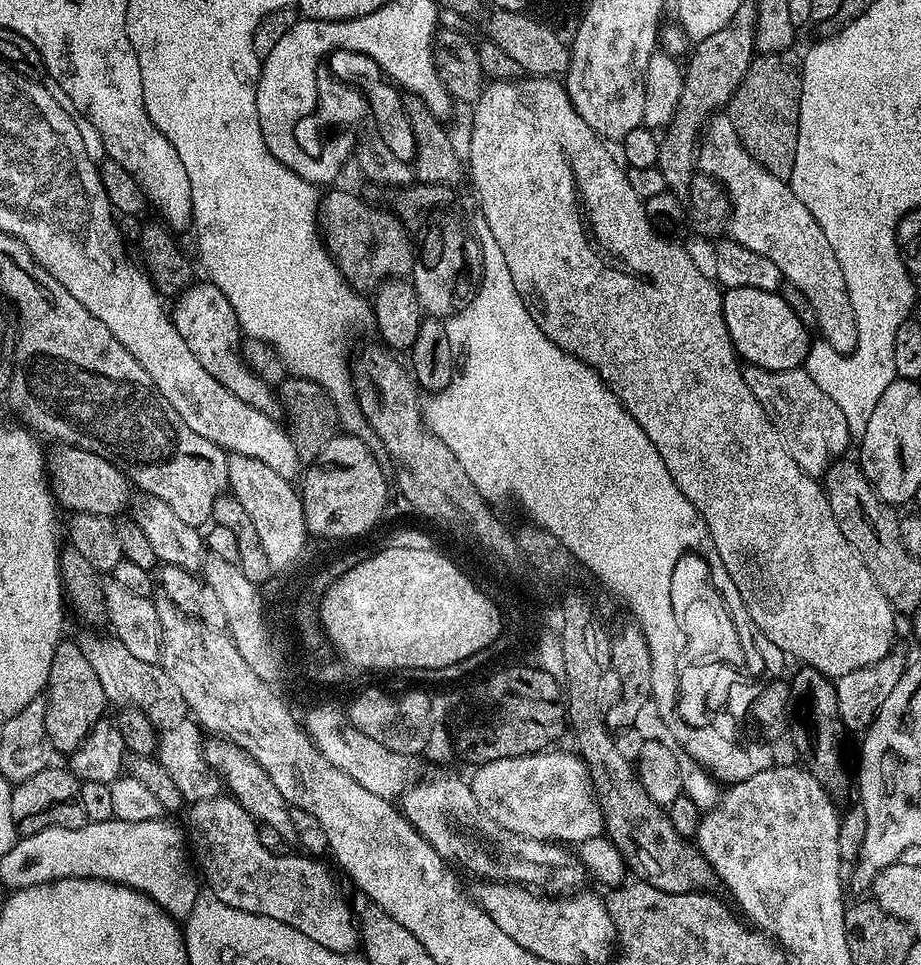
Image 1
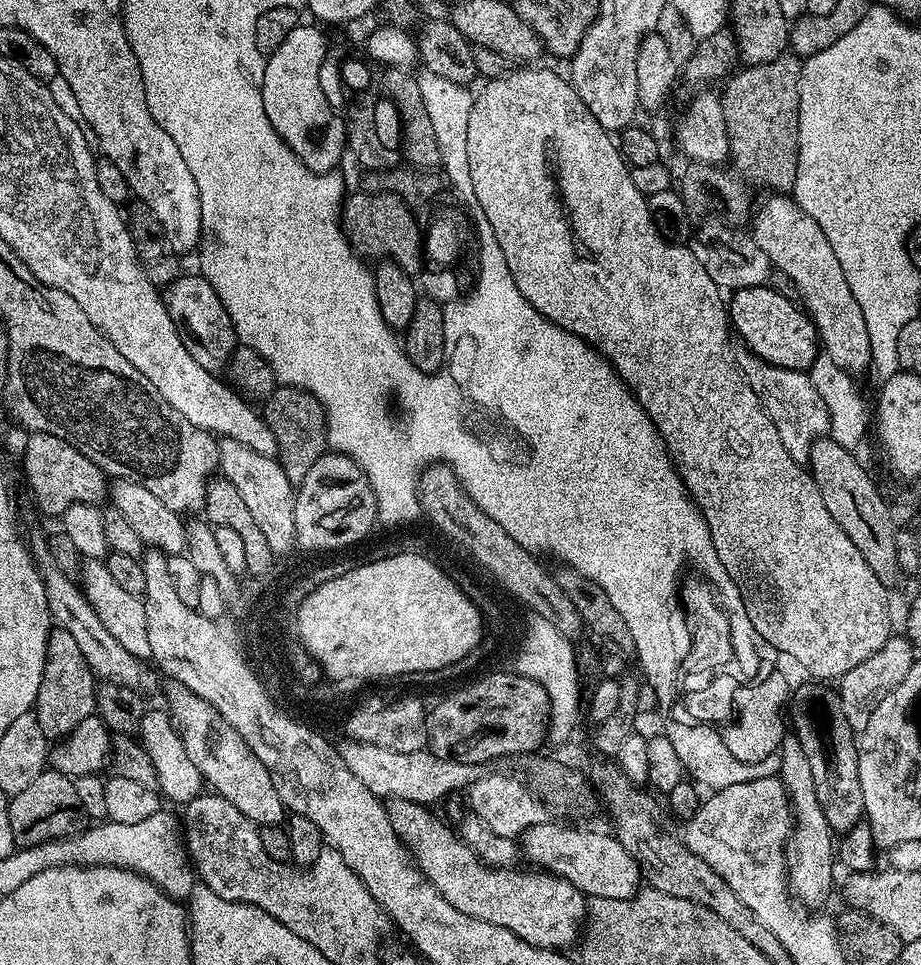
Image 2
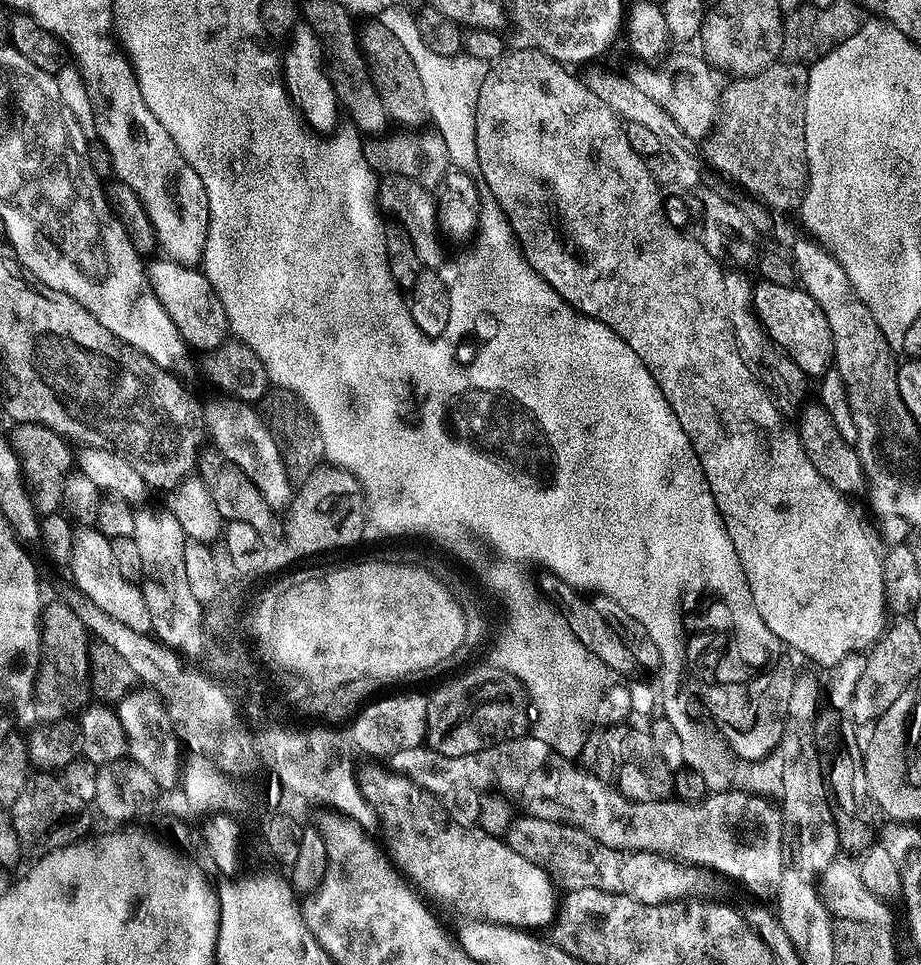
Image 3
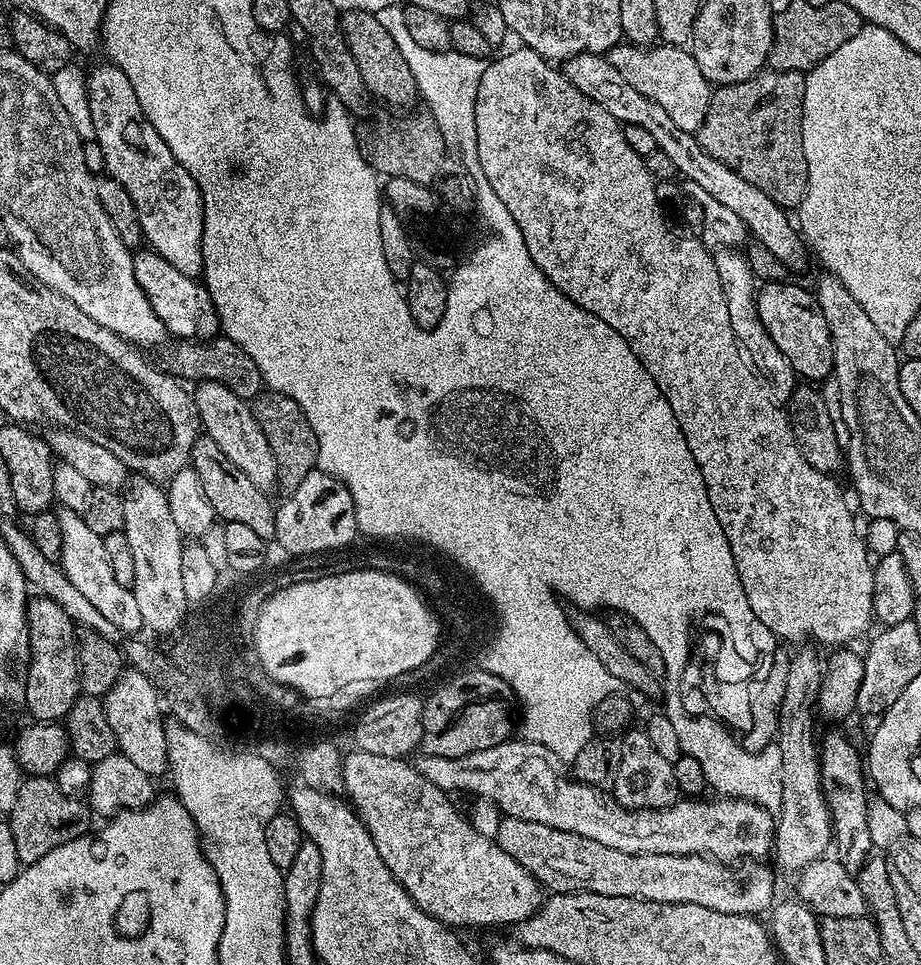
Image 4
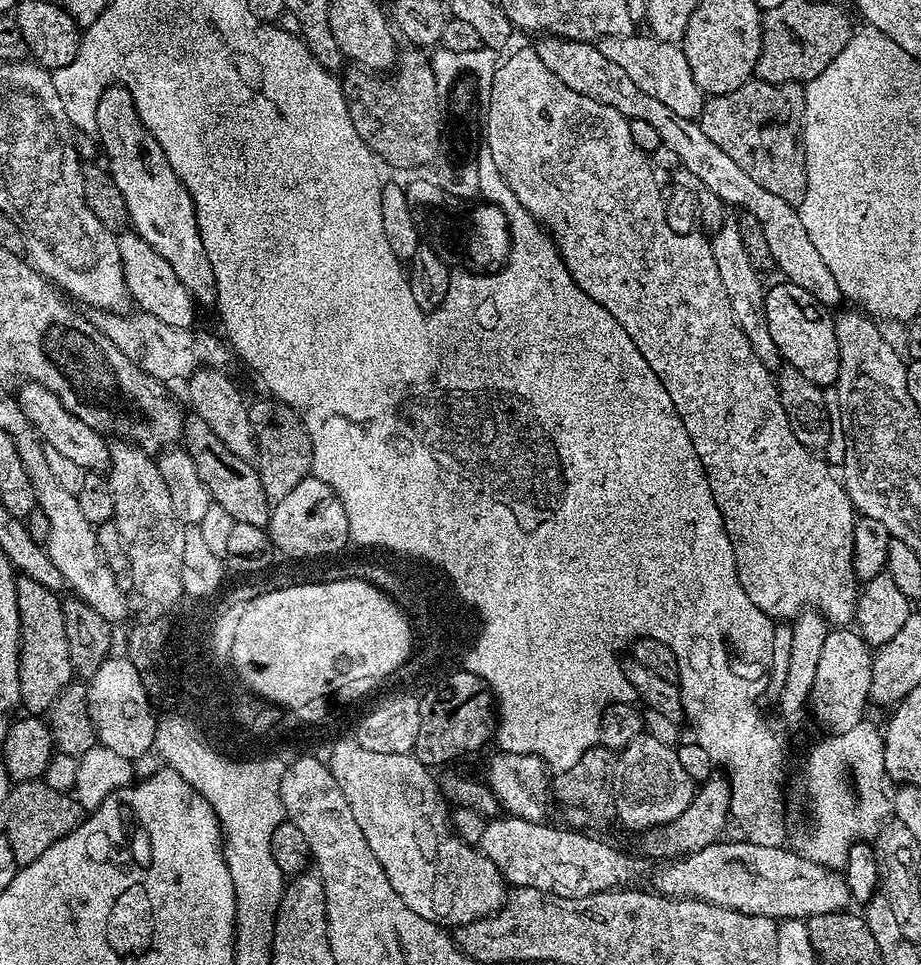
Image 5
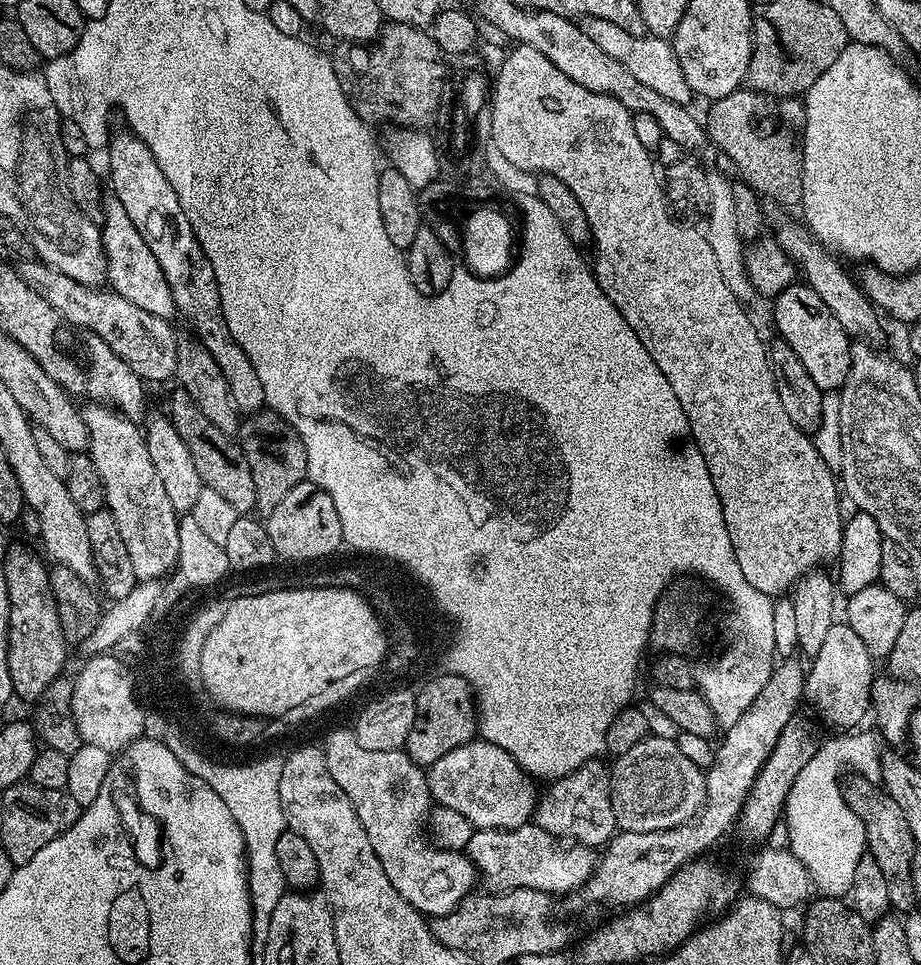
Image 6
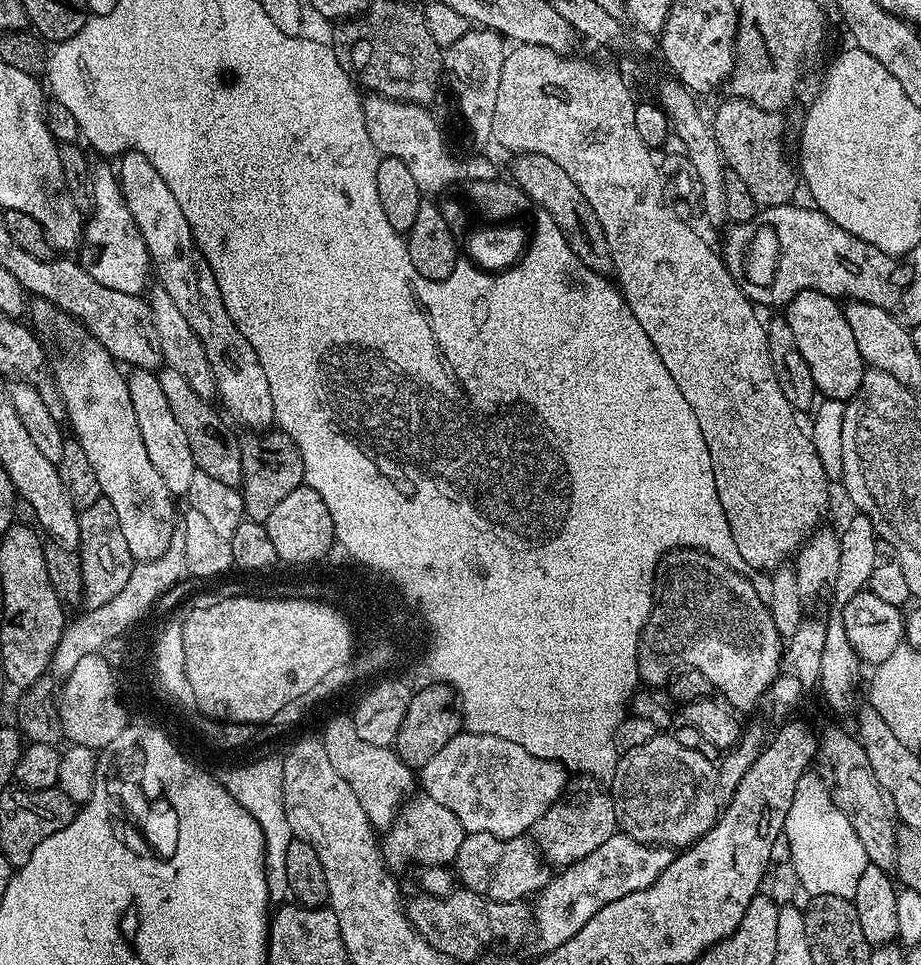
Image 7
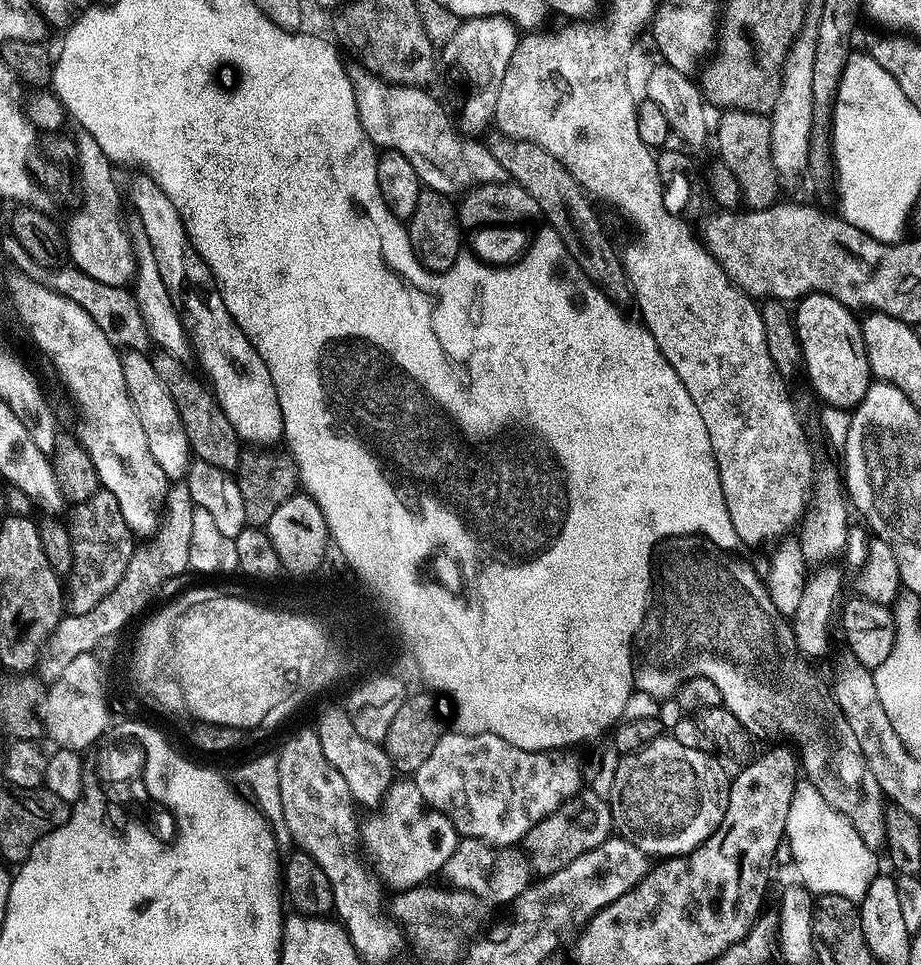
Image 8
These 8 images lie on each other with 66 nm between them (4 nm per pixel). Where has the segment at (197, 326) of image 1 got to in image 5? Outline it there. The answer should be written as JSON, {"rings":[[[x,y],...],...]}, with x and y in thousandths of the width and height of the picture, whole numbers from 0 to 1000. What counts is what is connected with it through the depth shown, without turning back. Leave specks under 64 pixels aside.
{"rings":[[[147,238],[129,241],[126,250],[128,263],[135,281],[135,291],[139,297],[142,314],[153,323],[162,323],[167,330],[180,334],[180,338],[207,341],[213,332],[215,316],[200,296],[193,292],[185,272],[163,255]]]}

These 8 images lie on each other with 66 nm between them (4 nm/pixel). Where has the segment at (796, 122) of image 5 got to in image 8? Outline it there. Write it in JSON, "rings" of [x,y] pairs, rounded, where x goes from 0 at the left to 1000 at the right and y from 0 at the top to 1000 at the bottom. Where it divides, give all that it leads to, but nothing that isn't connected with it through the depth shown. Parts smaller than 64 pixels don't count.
{"rings":[[[790,114],[785,117],[782,124],[782,134],[776,134],[775,145],[782,148],[781,165],[793,172],[797,184],[803,194],[805,208],[813,217],[836,216],[840,205],[847,199],[846,190],[838,191],[840,179],[838,177],[838,156],[836,155],[837,123],[834,120],[824,120],[822,116],[801,116]]]}

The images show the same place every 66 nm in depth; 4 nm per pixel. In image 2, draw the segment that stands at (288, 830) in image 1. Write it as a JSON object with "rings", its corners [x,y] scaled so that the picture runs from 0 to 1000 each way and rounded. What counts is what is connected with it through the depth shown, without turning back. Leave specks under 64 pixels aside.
{"rings":[[[198,710],[186,711],[180,731],[183,741],[195,758],[206,790],[220,802],[223,811],[278,855],[305,855],[311,848],[311,838],[289,794],[228,728]]]}

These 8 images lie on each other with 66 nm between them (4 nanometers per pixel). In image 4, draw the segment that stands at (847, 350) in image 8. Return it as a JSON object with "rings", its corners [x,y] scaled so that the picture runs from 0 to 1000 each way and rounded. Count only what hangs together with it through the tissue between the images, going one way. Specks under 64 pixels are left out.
{"rings":[[[852,292],[850,294],[830,294],[821,305],[821,320],[827,330],[827,338],[840,350],[845,363],[858,371],[860,382],[865,391],[877,396],[895,396],[904,389],[903,347],[901,338],[893,325],[885,306],[869,294]]]}

